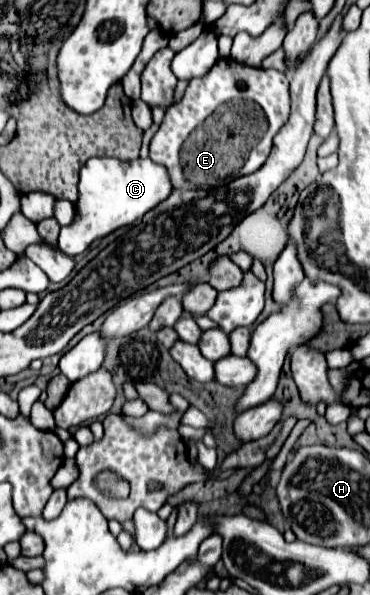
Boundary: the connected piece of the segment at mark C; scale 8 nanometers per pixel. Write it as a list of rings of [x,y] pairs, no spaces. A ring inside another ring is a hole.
[[[90,158],[80,170],[80,198],[76,202],[78,216],[70,226],[60,230],[58,242],[62,252],[68,256],[82,254],[94,240],[100,240],[122,226],[134,224],[146,212],[164,202],[172,190],[168,170],[150,158],[136,158],[130,162],[116,158]]]

